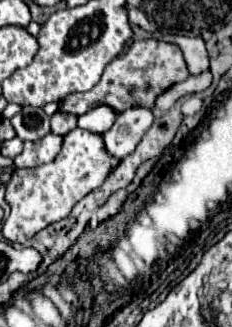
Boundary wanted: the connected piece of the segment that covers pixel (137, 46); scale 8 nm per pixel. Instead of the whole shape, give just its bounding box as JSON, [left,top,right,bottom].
[61,40,189,116]

